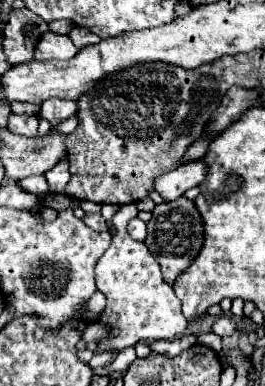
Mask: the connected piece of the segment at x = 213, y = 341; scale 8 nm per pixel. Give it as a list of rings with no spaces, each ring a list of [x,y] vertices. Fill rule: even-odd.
[[[204,333],[204,335],[200,335],[198,337],[198,343],[202,343],[202,345],[206,345],[206,347],[210,347],[210,349],[214,349],[216,353],[220,353],[220,337],[218,335],[214,335],[214,333]]]

